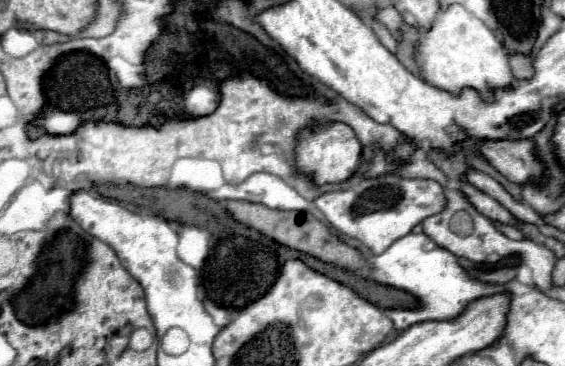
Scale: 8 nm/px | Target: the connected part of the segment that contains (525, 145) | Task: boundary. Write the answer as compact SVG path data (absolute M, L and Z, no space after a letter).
M482 140L478 152L510 182L540 182L544 166L532 154L532 140Z

